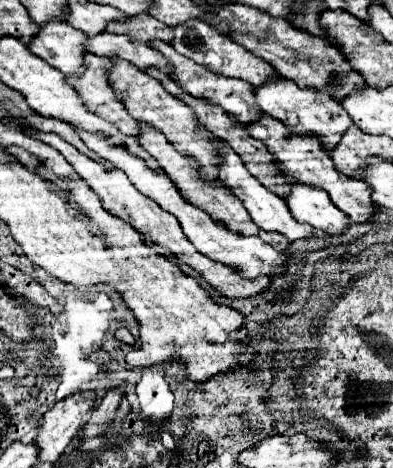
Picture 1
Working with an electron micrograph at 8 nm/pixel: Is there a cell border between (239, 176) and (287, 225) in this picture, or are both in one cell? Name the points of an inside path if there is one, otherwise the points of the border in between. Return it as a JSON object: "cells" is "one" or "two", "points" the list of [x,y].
{"cells":"one","points":[[281,210]]}

